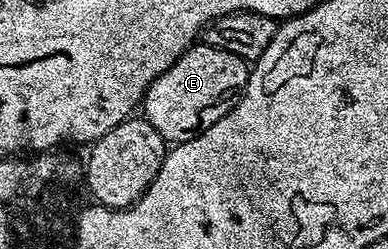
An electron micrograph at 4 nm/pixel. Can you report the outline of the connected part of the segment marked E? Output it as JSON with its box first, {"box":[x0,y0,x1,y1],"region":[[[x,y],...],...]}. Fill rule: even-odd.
{"box":[141,42,248,145],"region":[[[196,42],[172,67],[165,69],[165,73],[158,75],[149,84],[141,104],[142,118],[147,119],[149,125],[153,125],[153,129],[157,129],[157,133],[161,133],[161,137],[168,144],[174,145],[189,141],[192,135],[209,129],[209,125],[221,121],[225,113],[233,110],[243,92],[247,90],[248,74],[248,60],[237,57],[225,49],[210,47],[205,42]]]}

